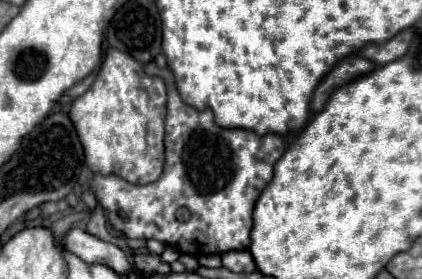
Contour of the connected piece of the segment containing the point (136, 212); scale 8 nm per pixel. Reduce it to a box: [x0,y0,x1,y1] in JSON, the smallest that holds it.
[92,61,284,257]

